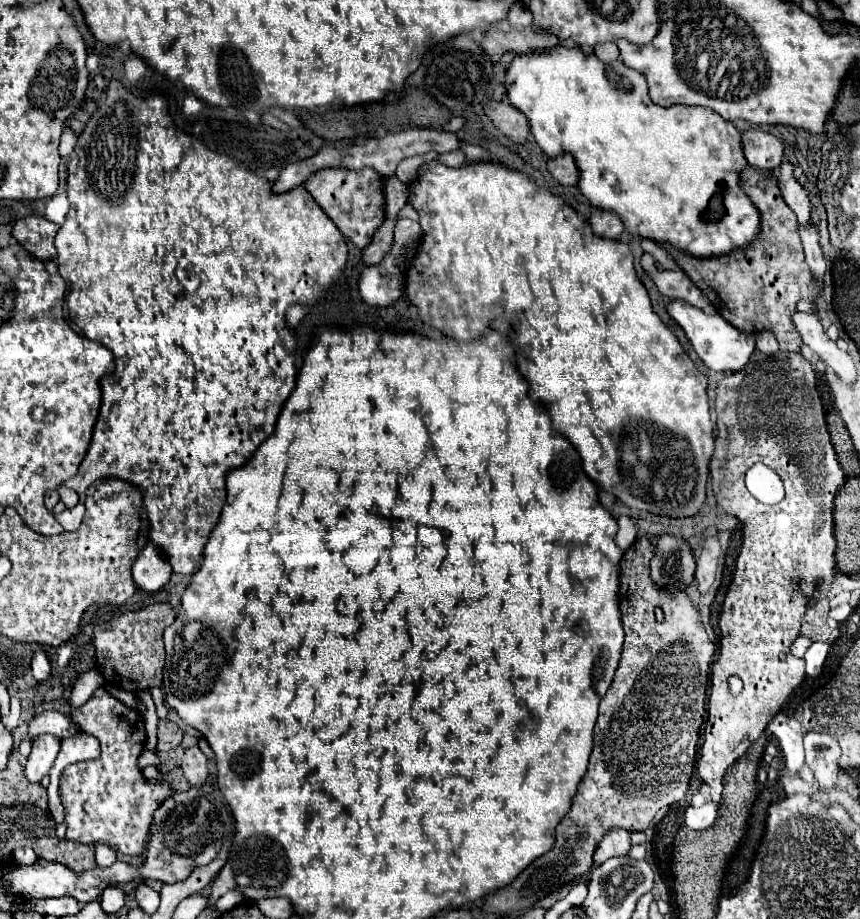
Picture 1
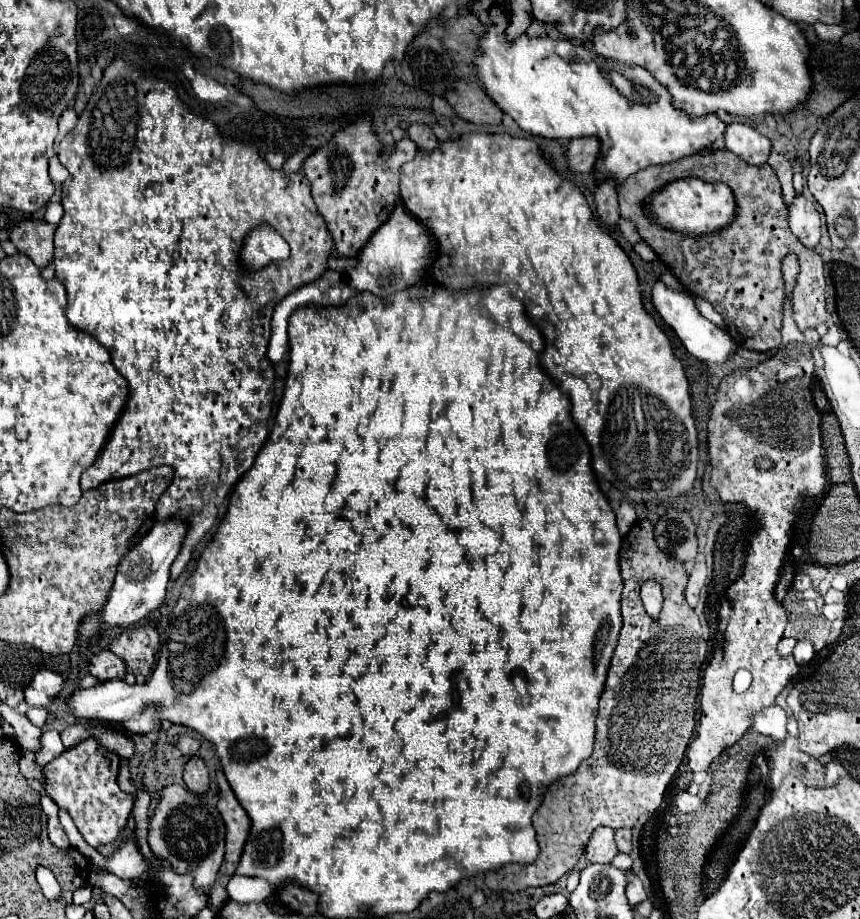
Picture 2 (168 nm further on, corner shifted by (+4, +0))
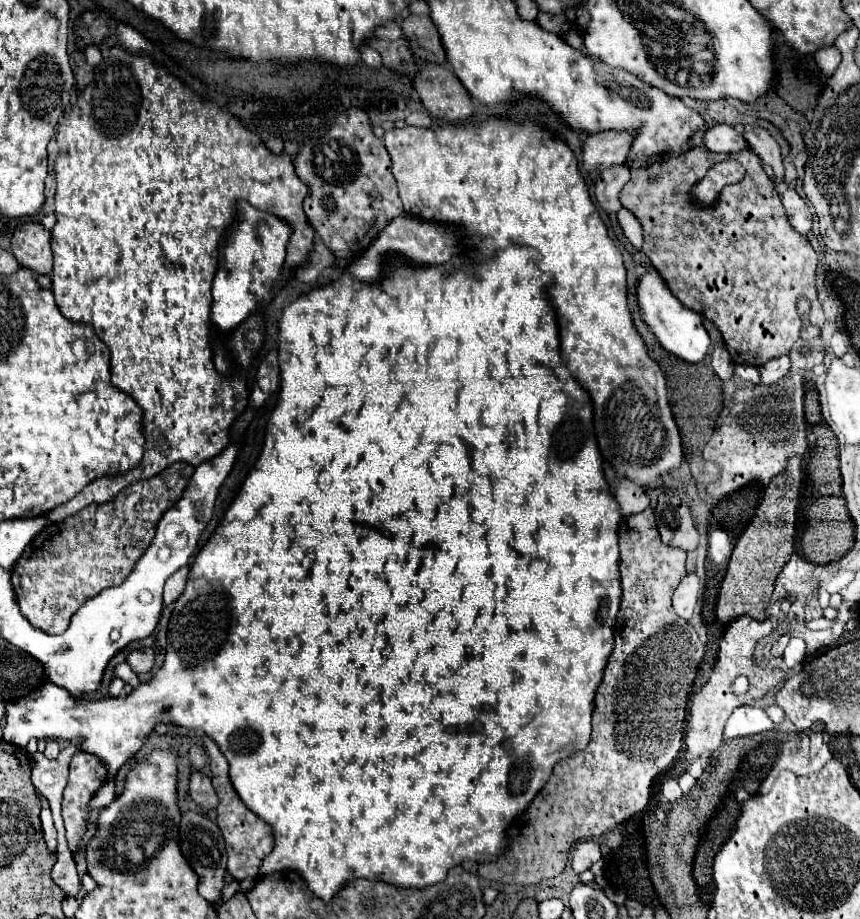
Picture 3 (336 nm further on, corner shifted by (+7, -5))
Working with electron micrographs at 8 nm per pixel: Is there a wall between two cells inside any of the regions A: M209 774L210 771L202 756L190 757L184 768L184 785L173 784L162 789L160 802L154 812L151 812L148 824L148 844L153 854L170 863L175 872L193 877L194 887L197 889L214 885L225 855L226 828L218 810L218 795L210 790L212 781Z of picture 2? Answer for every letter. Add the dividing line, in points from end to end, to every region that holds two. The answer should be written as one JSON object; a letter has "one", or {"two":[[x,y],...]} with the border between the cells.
{"A":{"two":[[183,785],[194,793],[200,794],[210,790]]}}

